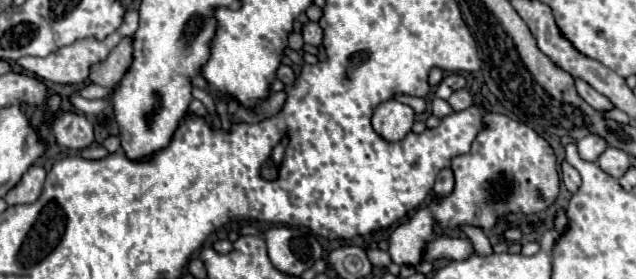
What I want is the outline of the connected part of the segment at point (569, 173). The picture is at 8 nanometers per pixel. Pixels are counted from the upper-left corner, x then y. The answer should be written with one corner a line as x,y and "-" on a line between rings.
567,160
561,162
561,180
563,180
563,184
567,186
569,192
575,192
579,188
579,184
581,184
579,172

